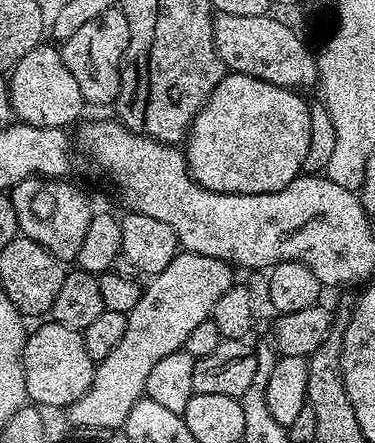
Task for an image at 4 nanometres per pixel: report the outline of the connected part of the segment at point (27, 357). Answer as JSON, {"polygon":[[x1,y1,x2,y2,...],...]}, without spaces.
{"polygon":[[48,320,24,340,24,371,26,372,26,392,37,407,67,408,73,406,90,388,96,375,96,363,90,352,86,352,84,335,74,328,62,328,62,324]]}

